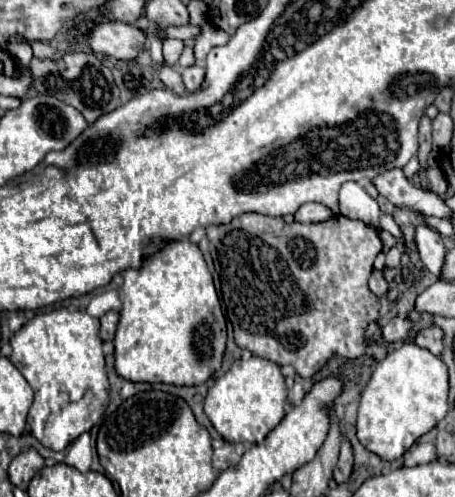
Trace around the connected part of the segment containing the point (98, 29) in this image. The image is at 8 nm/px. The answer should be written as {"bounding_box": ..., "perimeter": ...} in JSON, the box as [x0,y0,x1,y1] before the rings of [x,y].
{"bounding_box":[87,22,145,60],"perimeter":[[[95,22],[87,42],[93,52],[107,54],[119,60],[135,60],[145,50],[145,32],[125,22]]]}

